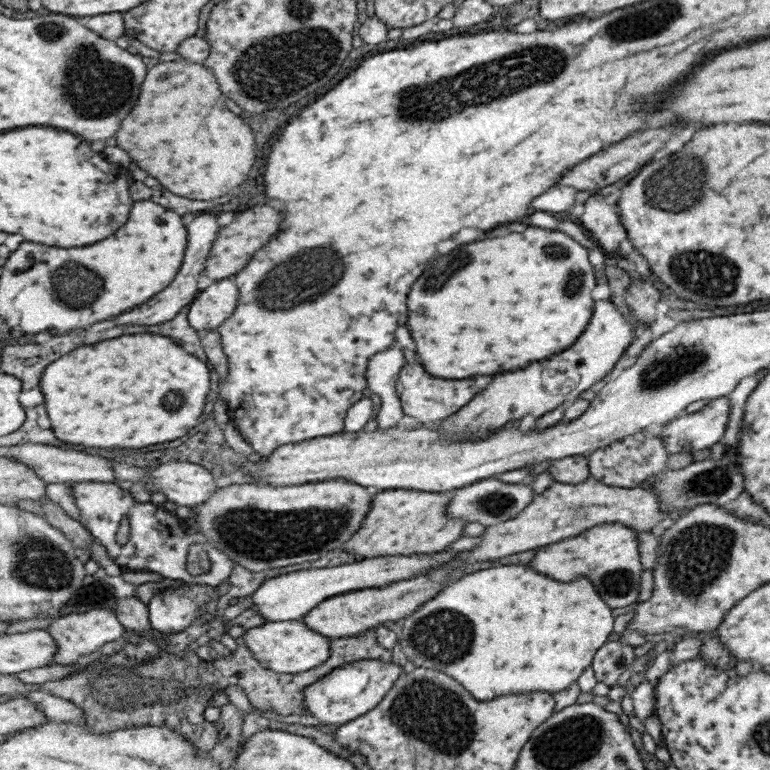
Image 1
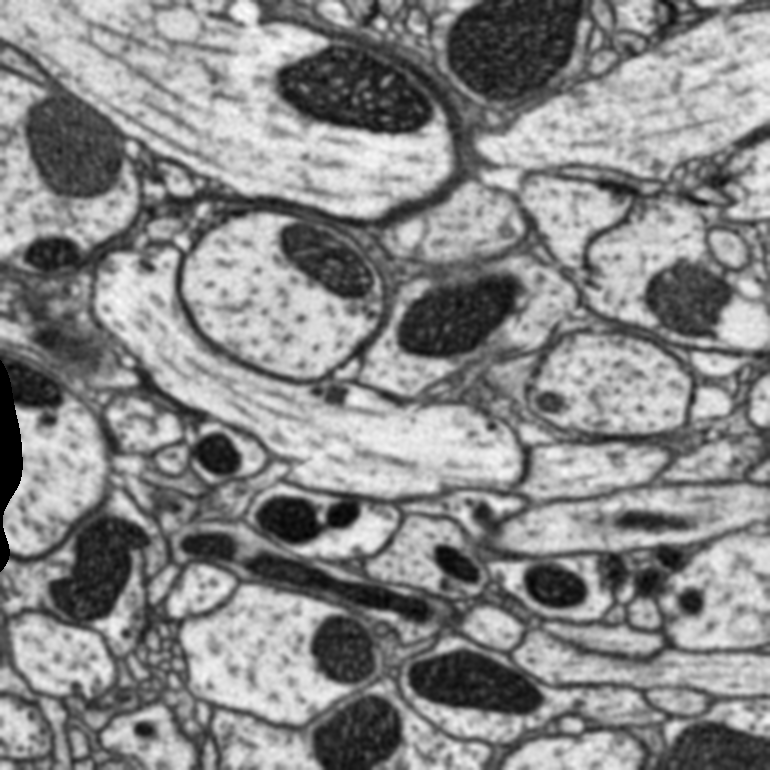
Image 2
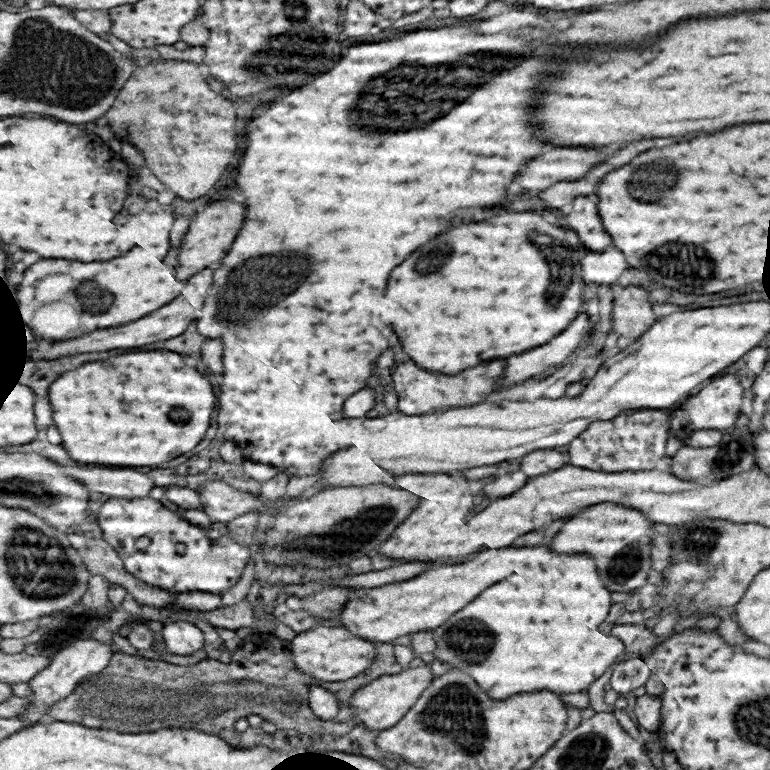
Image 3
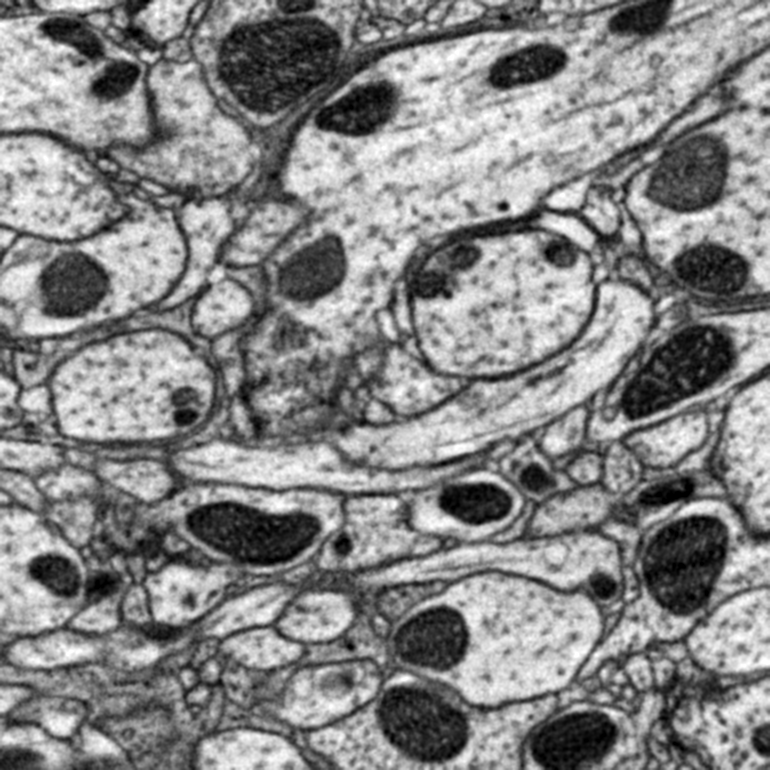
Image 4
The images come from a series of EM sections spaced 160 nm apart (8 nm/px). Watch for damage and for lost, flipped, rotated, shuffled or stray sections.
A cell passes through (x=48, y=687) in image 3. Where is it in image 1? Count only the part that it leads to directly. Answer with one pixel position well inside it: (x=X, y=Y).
(x=78, y=635)

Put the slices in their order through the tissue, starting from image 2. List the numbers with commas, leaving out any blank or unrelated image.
2, 4, 1, 3

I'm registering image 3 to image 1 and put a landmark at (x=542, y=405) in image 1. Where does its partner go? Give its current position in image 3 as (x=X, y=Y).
(x=529, y=394)

